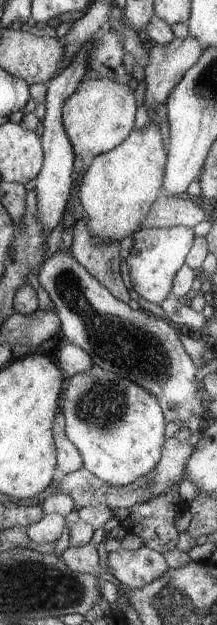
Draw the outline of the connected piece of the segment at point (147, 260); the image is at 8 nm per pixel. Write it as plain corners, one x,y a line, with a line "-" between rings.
186,226
149,228
139,230
133,235
132,248
127,258
133,290
147,302
161,304
171,292
171,282
185,265
185,256
194,246
195,232

